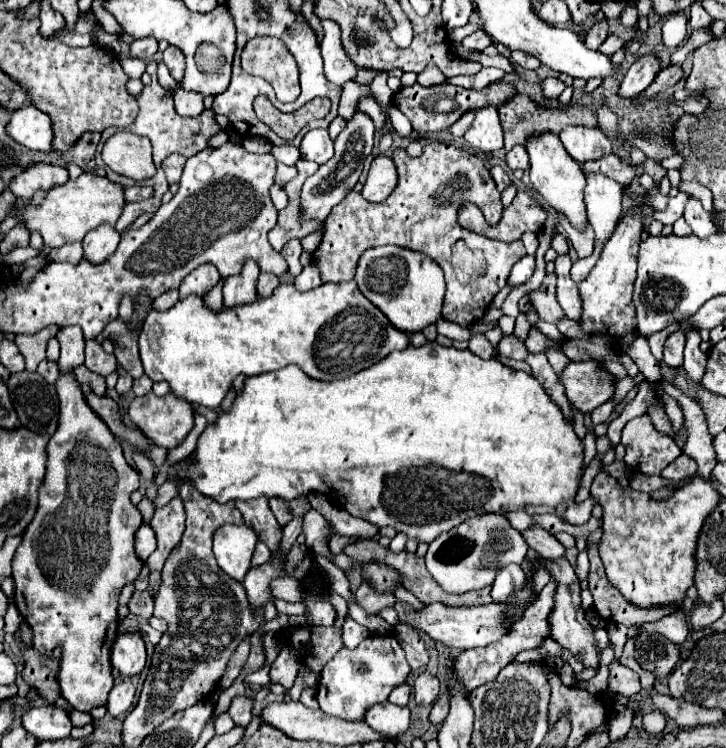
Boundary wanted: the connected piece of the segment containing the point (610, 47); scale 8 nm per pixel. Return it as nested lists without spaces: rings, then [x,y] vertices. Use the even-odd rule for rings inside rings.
[[[610,34],[610,36],[602,42],[600,50],[602,50],[604,54],[612,56],[612,54],[614,54],[614,52],[618,52],[622,46],[624,46],[624,40],[622,40],[622,38],[618,38],[618,36],[612,36],[612,34]]]

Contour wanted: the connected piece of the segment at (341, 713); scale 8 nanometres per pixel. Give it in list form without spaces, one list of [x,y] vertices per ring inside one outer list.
[[[368,636],[358,648],[342,648],[320,672],[316,698],[328,716],[336,716],[348,722],[364,722],[368,708],[384,702],[388,694],[402,684],[410,674],[404,650],[394,636]]]

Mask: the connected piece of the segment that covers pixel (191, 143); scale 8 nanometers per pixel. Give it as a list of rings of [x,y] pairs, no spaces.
[[[156,60],[148,62],[148,72],[150,72],[151,83],[144,86],[144,90],[136,95],[139,107],[139,113],[134,124],[128,126],[128,130],[132,134],[140,134],[140,136],[150,136],[150,142],[154,146],[154,162],[156,166],[160,166],[160,162],[170,156],[172,152],[180,152],[184,156],[192,156],[196,154],[200,148],[208,146],[208,140],[220,132],[220,124],[216,122],[216,114],[214,110],[204,110],[200,116],[188,118],[188,116],[178,116],[178,112],[174,110],[174,100],[172,94],[159,84],[157,78]]]

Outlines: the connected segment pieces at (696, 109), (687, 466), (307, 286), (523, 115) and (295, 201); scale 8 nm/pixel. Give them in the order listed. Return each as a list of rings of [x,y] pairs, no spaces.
[[[700,98],[700,100],[684,100],[684,101],[674,101],[682,108],[686,114],[694,114],[694,116],[700,116],[706,108],[708,108],[708,98]]]
[[[680,454],[672,464],[668,464],[668,468],[666,468],[660,476],[680,482],[682,478],[692,476],[692,474],[696,472],[696,468],[698,468],[698,464],[696,464],[696,460],[694,460],[694,458],[686,456],[686,454]]]
[[[306,266],[306,268],[302,270],[302,274],[296,276],[294,286],[296,286],[300,292],[318,288],[318,286],[320,286],[320,274],[318,274],[318,268],[314,268],[314,266]]]
[[[514,94],[512,100],[506,100],[504,104],[500,104],[498,106],[498,114],[500,114],[502,128],[504,128],[504,148],[506,150],[512,150],[516,144],[526,144],[530,136],[540,136],[544,132],[558,134],[566,126],[578,126],[578,124],[582,124],[582,126],[596,126],[594,112],[588,106],[584,106],[584,104],[574,104],[574,106],[568,106],[566,110],[564,108],[550,110],[550,108],[536,106],[524,94]]]
[[[300,160],[300,162],[296,162],[296,168],[300,170],[300,174],[284,186],[284,190],[288,192],[290,204],[288,204],[288,208],[284,208],[280,212],[276,228],[272,228],[272,232],[268,234],[268,240],[270,240],[270,244],[272,244],[272,248],[276,252],[280,252],[282,246],[288,240],[292,240],[292,238],[300,240],[300,238],[308,236],[310,232],[322,228],[320,222],[312,222],[312,220],[304,222],[304,220],[300,220],[300,192],[302,192],[302,184],[304,184],[304,180],[308,176],[312,176],[318,170],[318,164],[312,164],[308,160]]]

